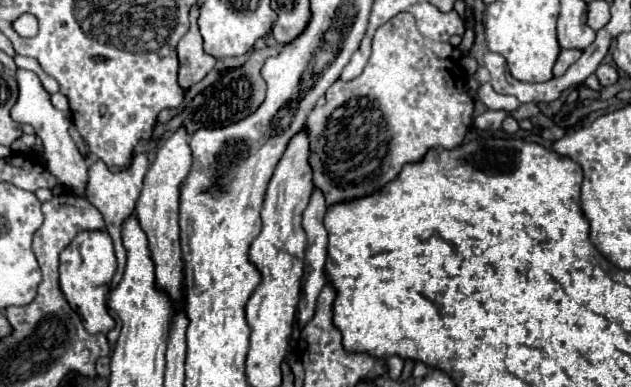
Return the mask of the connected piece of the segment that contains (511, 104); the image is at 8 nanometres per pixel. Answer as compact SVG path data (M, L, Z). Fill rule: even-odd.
M482 84L482 86L480 86L478 98L484 102L484 106L486 106L488 110L506 110L506 112L512 112L512 110L520 104L514 96L496 94L490 84Z

